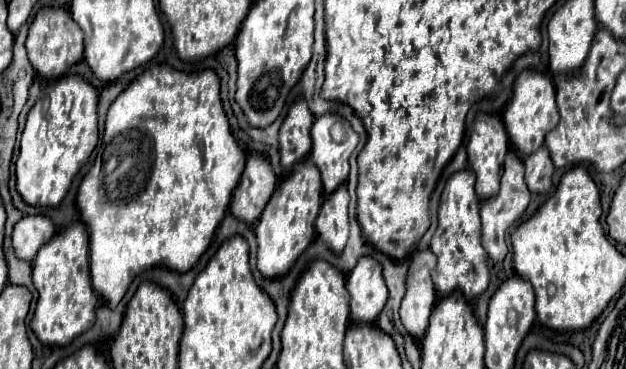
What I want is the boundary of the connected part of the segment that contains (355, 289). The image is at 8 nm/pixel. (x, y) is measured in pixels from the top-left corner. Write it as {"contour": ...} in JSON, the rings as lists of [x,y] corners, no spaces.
{"contour":[[[360,257],[348,275],[346,287],[350,291],[350,319],[368,325],[376,323],[388,297],[380,263],[372,257]]]}

